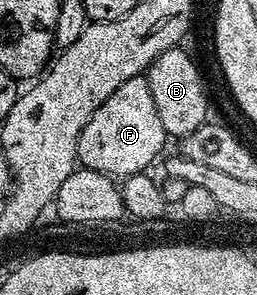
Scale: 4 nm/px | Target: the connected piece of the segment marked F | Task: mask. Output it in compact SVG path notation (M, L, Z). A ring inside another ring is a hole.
M146 75L134 76L129 82L121 82L121 86L105 98L93 118L85 122L85 130L81 130L79 139L78 163L112 178L132 176L147 172L150 164L159 155L164 155L163 143L168 140L161 118L157 118L157 106L153 106L153 93L149 91Z

